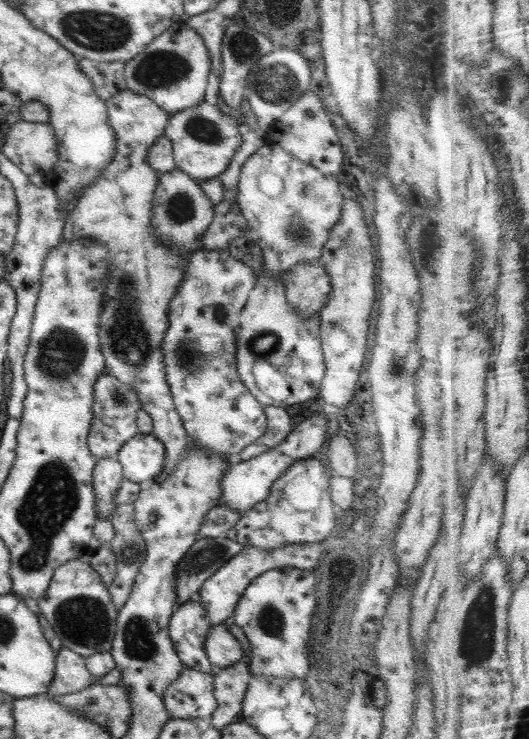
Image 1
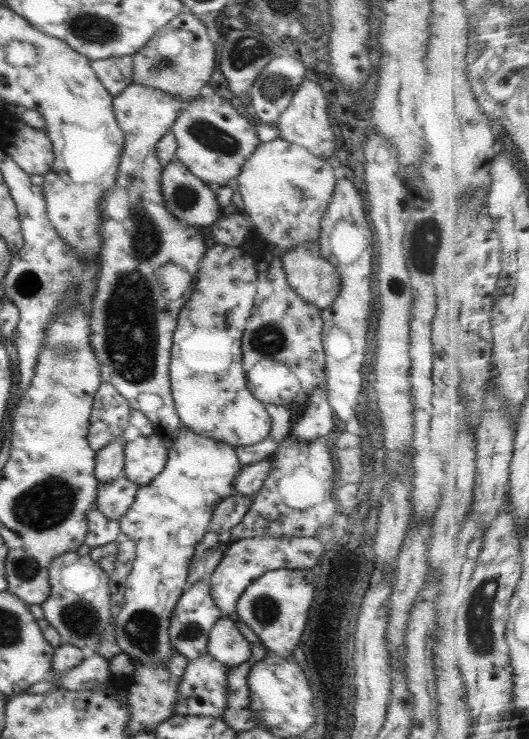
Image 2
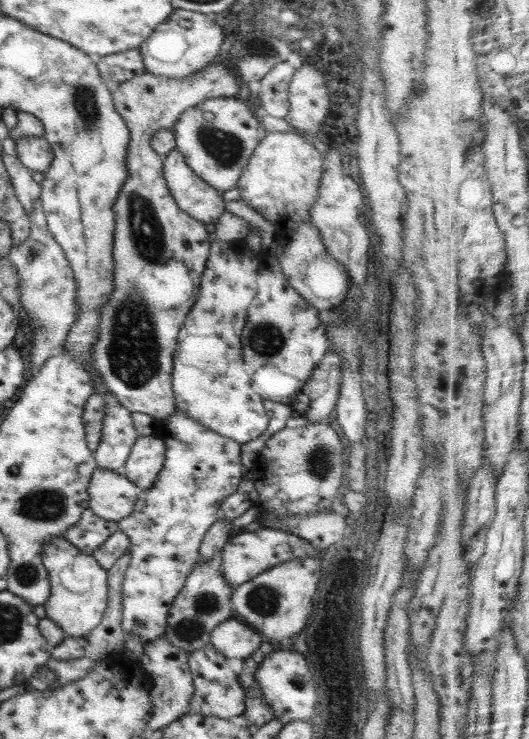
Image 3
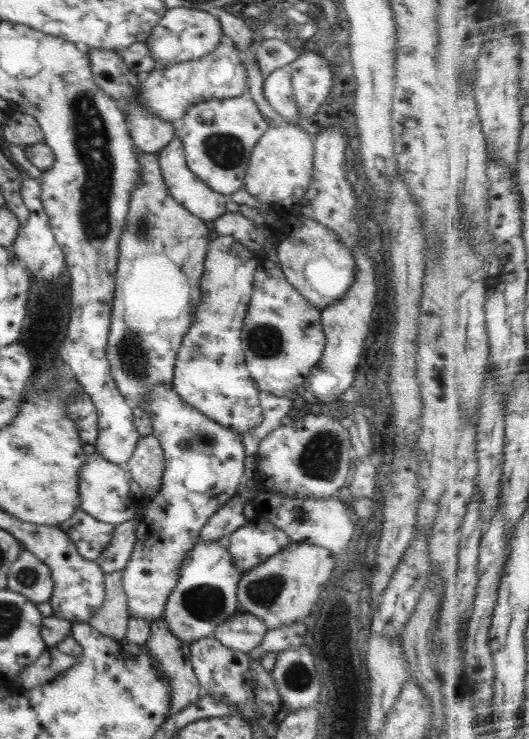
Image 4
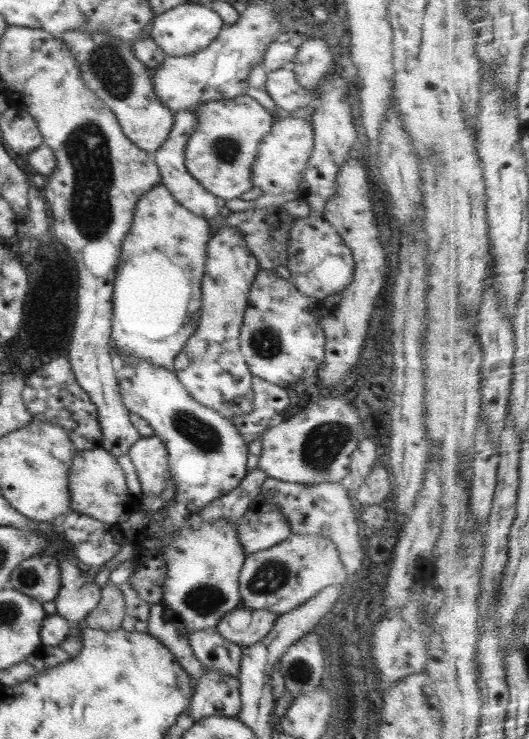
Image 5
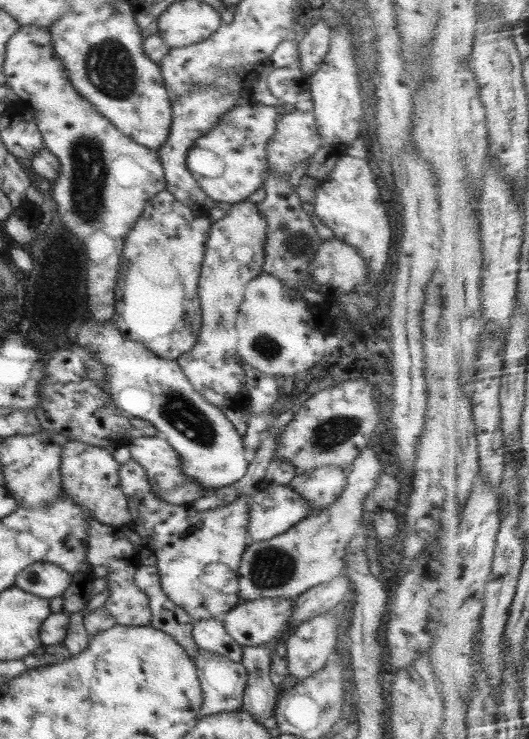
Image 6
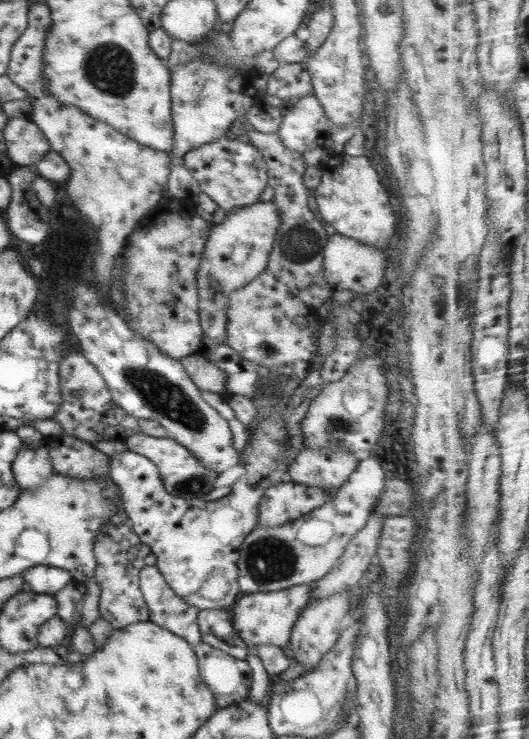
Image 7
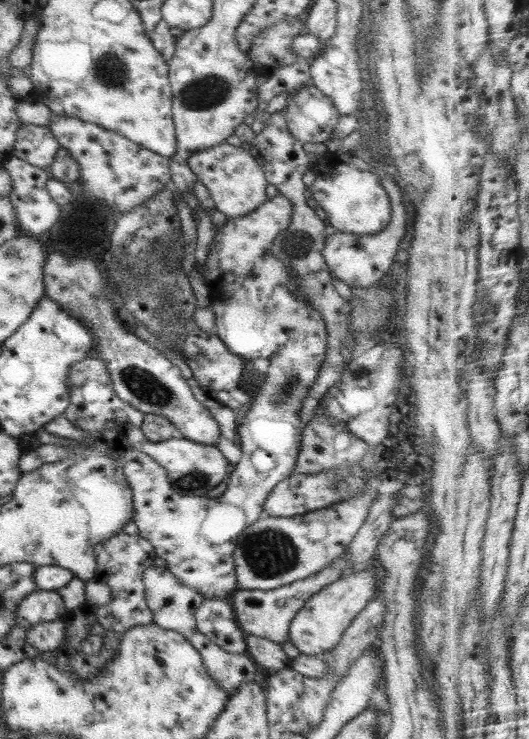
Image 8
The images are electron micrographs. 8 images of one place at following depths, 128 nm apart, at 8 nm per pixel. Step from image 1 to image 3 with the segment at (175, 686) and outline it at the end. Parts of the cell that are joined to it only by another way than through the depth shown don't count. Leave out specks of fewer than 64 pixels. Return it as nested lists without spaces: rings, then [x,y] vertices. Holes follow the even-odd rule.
[[[211,643],[189,653],[188,664],[195,688],[190,699],[190,712],[217,716],[223,719],[243,714],[245,688],[240,684],[236,673],[226,665],[226,659]]]

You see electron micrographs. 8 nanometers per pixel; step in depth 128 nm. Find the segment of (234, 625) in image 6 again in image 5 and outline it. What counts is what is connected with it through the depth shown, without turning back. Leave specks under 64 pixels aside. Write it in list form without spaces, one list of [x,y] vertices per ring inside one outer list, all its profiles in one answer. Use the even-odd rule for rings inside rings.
[[[244,608],[251,614],[251,623],[244,631],[236,631],[229,625],[229,614],[224,616],[216,630],[230,642],[241,647],[252,646],[255,642],[262,640],[274,628],[274,622],[277,622],[278,616],[266,609],[254,610]]]

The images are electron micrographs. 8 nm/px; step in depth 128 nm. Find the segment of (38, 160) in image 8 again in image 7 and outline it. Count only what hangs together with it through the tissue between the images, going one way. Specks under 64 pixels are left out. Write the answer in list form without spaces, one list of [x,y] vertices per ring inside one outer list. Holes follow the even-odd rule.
[[[30,118],[8,119],[3,128],[8,156],[19,166],[30,166],[38,162],[48,151],[50,143],[40,127]]]

